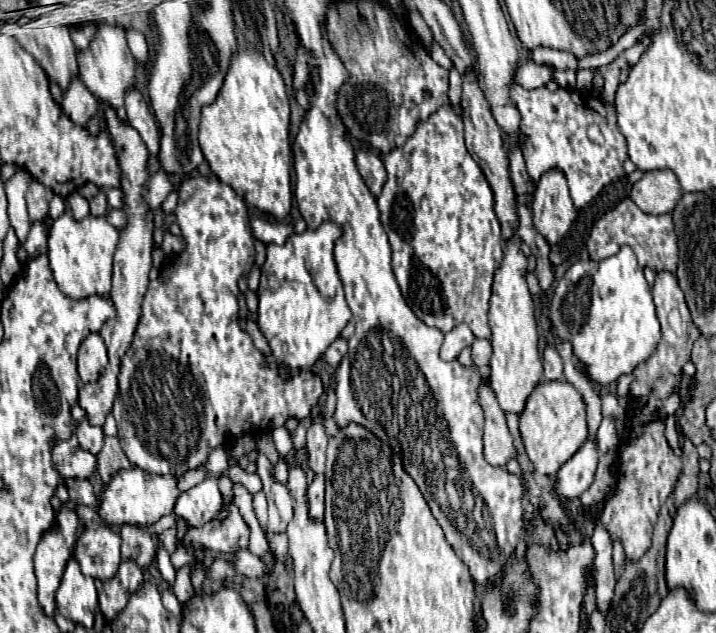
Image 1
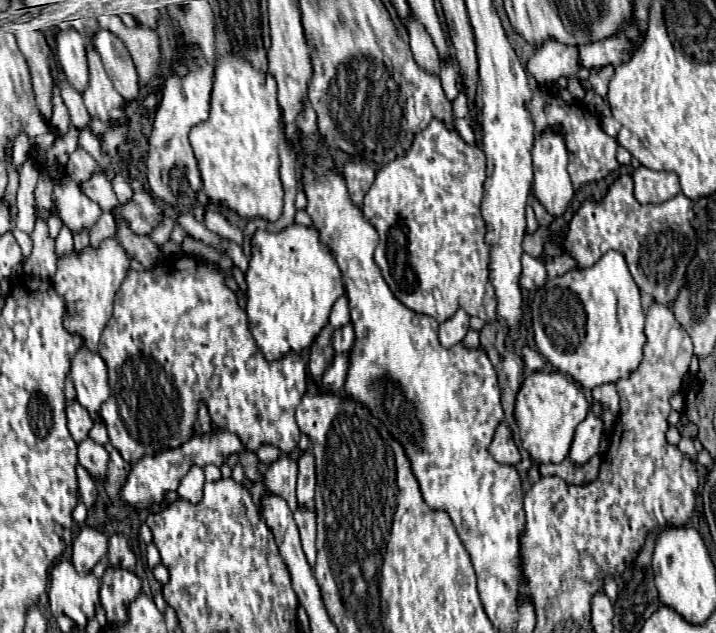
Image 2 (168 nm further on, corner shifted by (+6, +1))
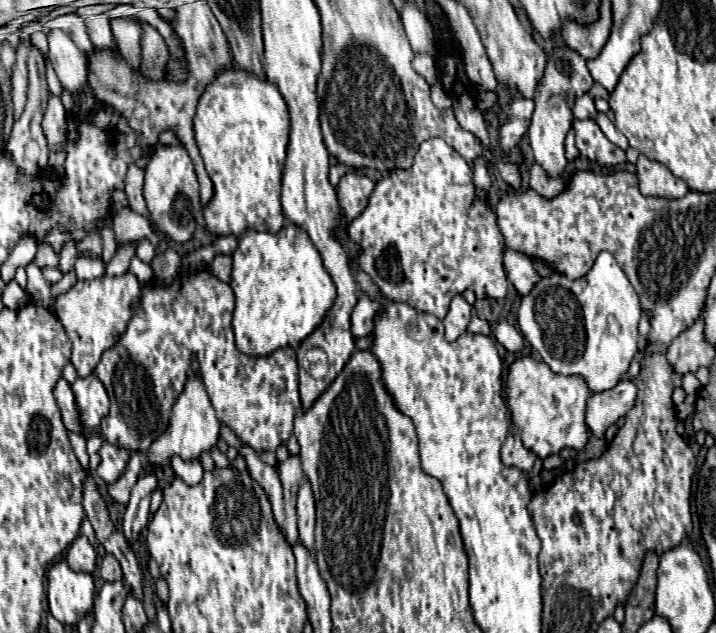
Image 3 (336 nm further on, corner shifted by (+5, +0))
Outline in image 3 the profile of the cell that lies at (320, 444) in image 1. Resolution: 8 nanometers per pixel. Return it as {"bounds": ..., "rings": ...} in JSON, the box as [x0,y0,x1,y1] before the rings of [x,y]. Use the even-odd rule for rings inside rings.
{"bounds":[298,477,316,555],"rings":[[[304,477],[298,489],[298,531],[302,545],[312,555],[314,555],[314,521],[316,521],[316,511],[314,511],[312,485],[308,483],[308,477]]]}

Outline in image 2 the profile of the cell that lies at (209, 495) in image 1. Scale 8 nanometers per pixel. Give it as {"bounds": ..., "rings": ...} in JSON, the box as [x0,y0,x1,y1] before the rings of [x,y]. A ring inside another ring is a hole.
{"bounds":[177,466,205,502],"rings":[[[193,466],[179,482],[179,488],[177,488],[177,494],[181,498],[187,498],[189,502],[199,502],[199,494],[203,490],[203,482],[205,482],[205,476],[203,476],[203,468],[201,466]]]}

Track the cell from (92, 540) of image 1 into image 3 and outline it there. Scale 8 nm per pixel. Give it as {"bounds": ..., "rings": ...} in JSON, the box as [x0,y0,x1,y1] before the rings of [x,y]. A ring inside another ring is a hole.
{"bounds":[66,535,96,573],"rings":[[[78,535],[74,539],[74,547],[70,547],[66,561],[72,567],[72,571],[92,573],[96,569],[96,549],[86,539],[86,535]]]}

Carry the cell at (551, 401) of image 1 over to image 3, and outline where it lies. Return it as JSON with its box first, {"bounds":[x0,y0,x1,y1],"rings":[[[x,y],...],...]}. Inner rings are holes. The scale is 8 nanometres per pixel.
{"bounds":[508,355,592,459],"rings":[[[520,355],[508,373],[508,407],[512,424],[520,430],[524,447],[540,459],[560,453],[562,449],[584,449],[588,443],[588,429],[584,423],[586,401],[592,395],[582,377],[566,377],[554,373],[546,363]]]}

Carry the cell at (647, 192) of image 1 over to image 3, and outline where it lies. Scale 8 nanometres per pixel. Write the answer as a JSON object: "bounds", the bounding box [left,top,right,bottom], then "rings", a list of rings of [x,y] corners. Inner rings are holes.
{"bounds":[636,155,690,199],"rings":[[[644,155],[638,157],[636,169],[638,169],[636,175],[640,179],[640,193],[642,195],[678,199],[690,191],[688,185],[682,179],[674,177],[668,167],[664,167],[658,161],[650,161]]]}

